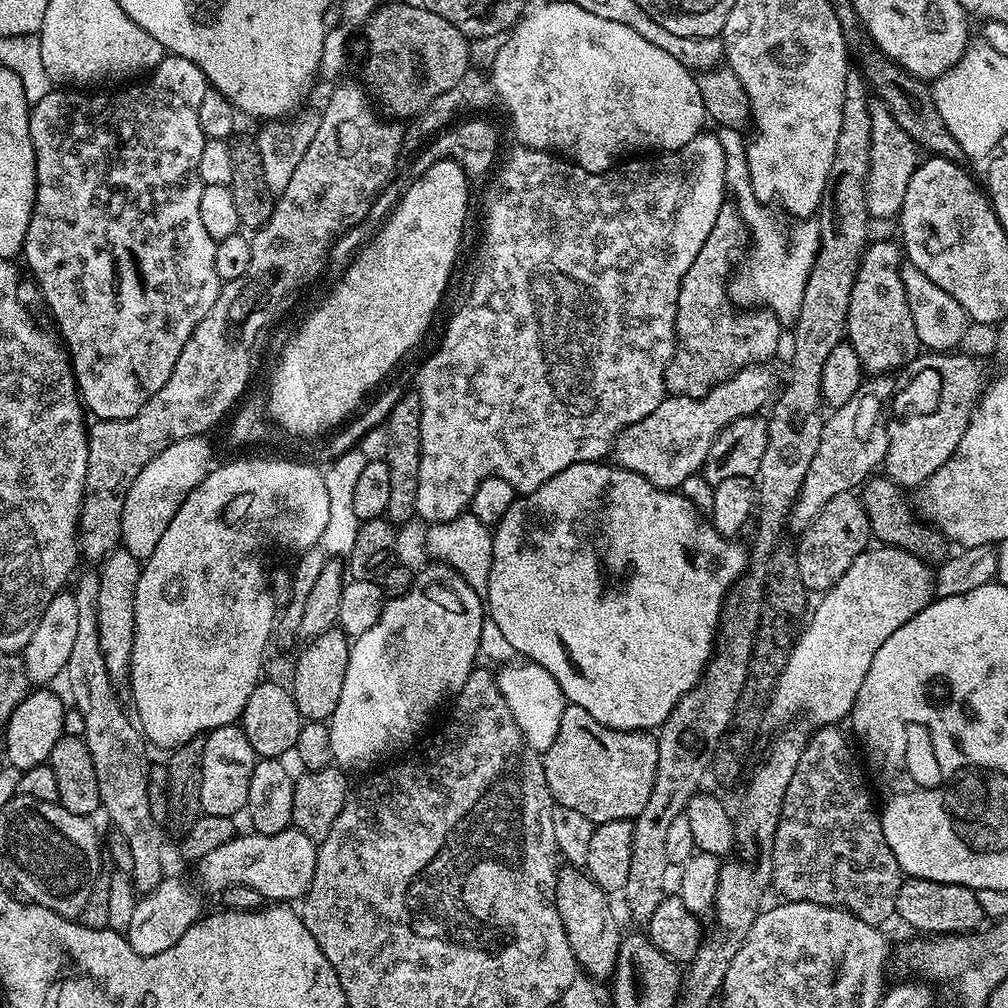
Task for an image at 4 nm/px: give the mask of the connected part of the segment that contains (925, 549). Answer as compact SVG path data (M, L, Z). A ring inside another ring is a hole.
M883 474L869 479L863 485L862 491L859 493L860 502L868 515L868 524L874 530L875 539L880 539L877 541L883 542L885 545L906 550L910 554L914 554L914 558L918 558L929 566L943 564L950 555L949 540L939 530L921 519L914 511L909 497L907 500L904 496L907 496L905 489Z

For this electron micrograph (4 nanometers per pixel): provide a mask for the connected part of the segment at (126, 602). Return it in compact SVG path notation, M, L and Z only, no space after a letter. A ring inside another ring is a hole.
M121 546L98 568L98 642L102 646L102 658L106 658L106 670L114 682L128 679L130 654L134 650L134 594L138 590L141 567L141 561L135 560L127 548Z

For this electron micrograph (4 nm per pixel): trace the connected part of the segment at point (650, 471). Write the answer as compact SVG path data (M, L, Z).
M768 366L744 368L726 382L711 388L705 396L665 395L662 403L646 414L642 422L634 422L616 435L611 459L619 467L642 474L642 478L654 486L679 490L686 478L703 469L714 438L718 438L726 425L738 418L755 416L769 407L778 388L770 369Z

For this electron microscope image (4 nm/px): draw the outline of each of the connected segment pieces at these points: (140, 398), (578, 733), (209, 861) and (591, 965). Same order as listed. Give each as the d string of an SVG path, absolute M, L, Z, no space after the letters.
M168 54L165 55L159 66L153 68L139 82L132 82L127 86L117 88L120 88L117 92L104 92L108 90L53 90L46 94L41 101L33 103L28 113L30 118L30 138L34 142L34 154L36 155L36 205L30 218L30 230L26 230L26 242L24 243L22 260L28 263L28 268L32 271L32 276L36 279L36 284L40 287L40 292L44 295L44 300L48 303L48 308L52 311L52 316L56 319L57 326L60 327L58 336L67 351L68 359L72 365L72 375L76 378L76 387L83 407L91 415L93 412L93 417L96 420L125 420L130 418L134 414L138 414L138 410L142 410L142 406L146 406L146 402L150 402L150 398L154 398L154 394L158 394L158 390L162 390L162 386L166 386L166 378L170 378L170 374L174 370L174 362L178 362L178 354L182 354L182 346L186 346L186 342L190 338L190 334L194 334L198 322L202 322L202 318L206 318L206 314L210 314L210 306L214 306L222 287L222 282L218 278L218 270L214 270L214 254L216 253L217 241L214 238L210 238L210 233L206 231L206 226L202 222L202 214L198 214L198 206L202 202L202 190L205 186L198 174L198 161L202 159L202 150L206 139L202 130L202 122L198 122L198 106L202 106L202 98L206 98L206 94L210 91L208 80L202 74L202 70L198 70L198 66L194 66L194 62L190 62L190 58Z
M565 703L554 746L542 753L542 759L553 801L559 806L570 806L570 810L578 810L595 825L605 824L615 820L632 820L642 806L646 806L654 786L654 774L658 770L658 742L651 731L619 732L590 718L582 706Z
M291 826L273 836L249 835L237 834L230 842L226 842L223 846L218 846L211 854L206 854L206 858L195 861L196 880L201 884L199 887L205 893L208 891L219 894L230 886L246 886L250 890L258 890L258 894L262 894L265 901L268 902L303 901L304 895L308 892L310 882L314 878L317 841L312 840L306 834L302 834L297 828Z
M564 866L556 877L556 909L558 918L566 930L570 950L574 950L576 963L587 975L604 982L611 977L616 968L616 959L622 939L622 931L616 925L616 916L612 913L609 893L604 892L579 867Z

